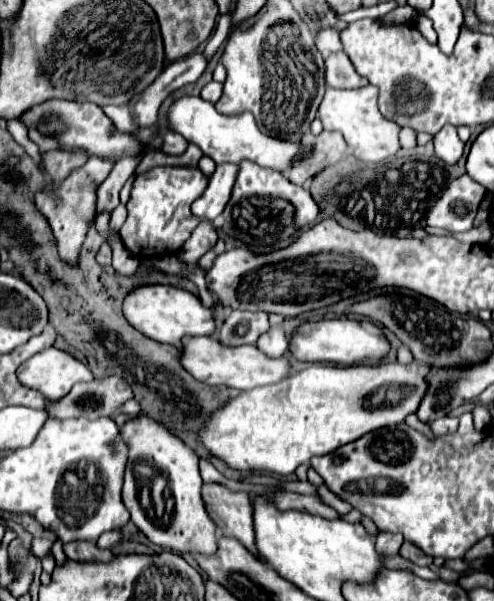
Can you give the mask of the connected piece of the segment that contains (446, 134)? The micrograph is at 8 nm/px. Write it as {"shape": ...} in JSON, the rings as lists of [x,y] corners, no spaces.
{"shape":[[[447,124],[441,128],[441,132],[435,134],[435,156],[449,162],[449,164],[455,164],[461,154],[463,154],[463,148],[465,144],[461,142],[461,138],[457,136],[457,128]]]}

